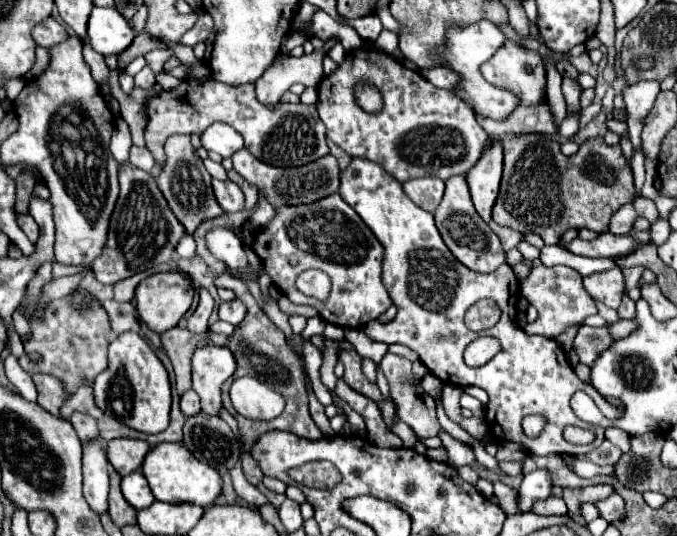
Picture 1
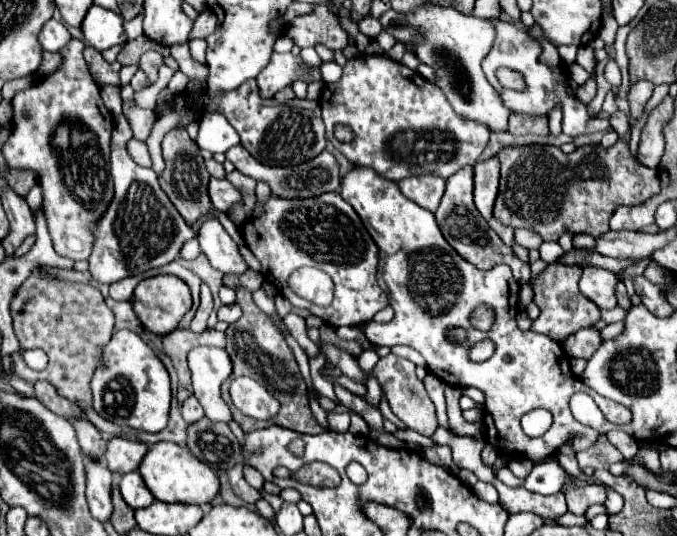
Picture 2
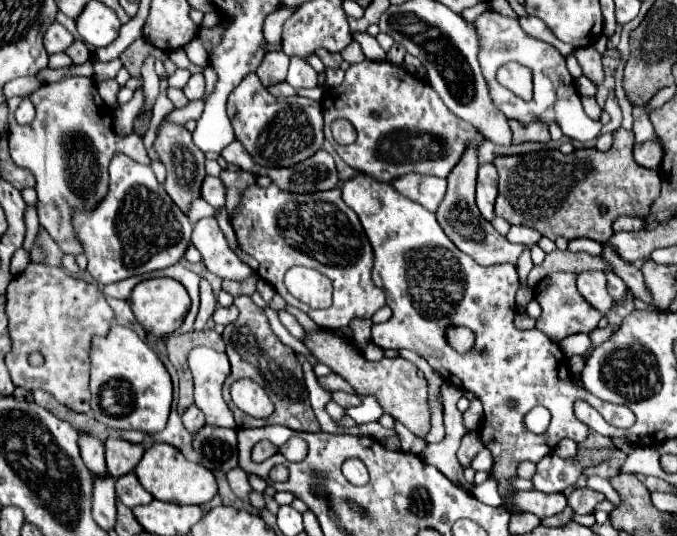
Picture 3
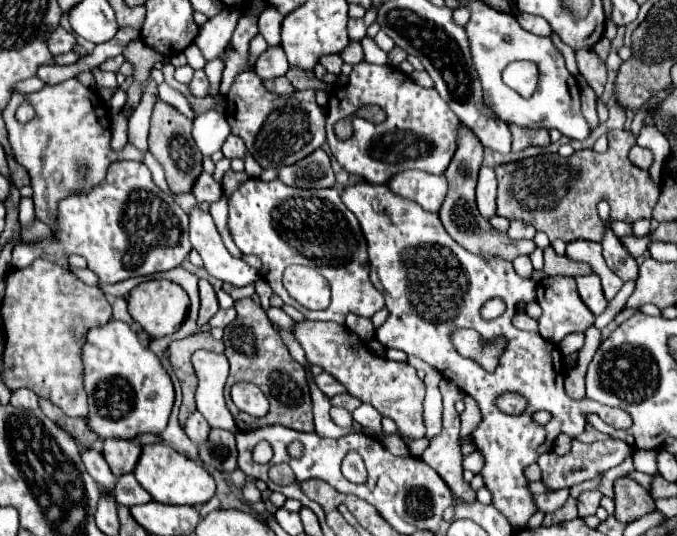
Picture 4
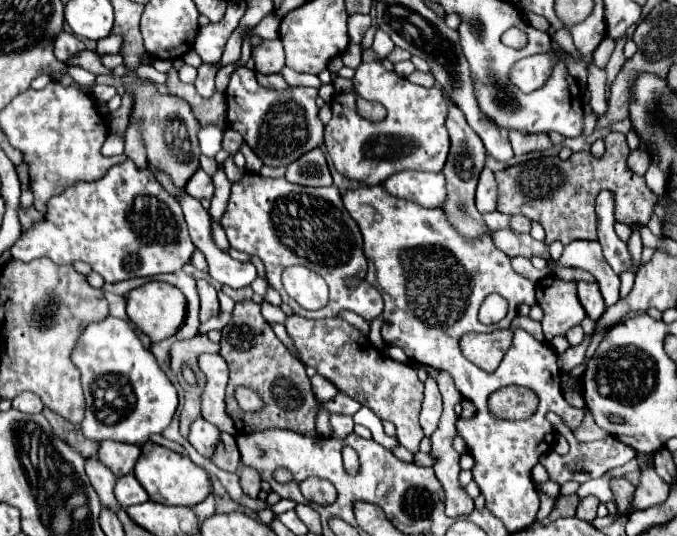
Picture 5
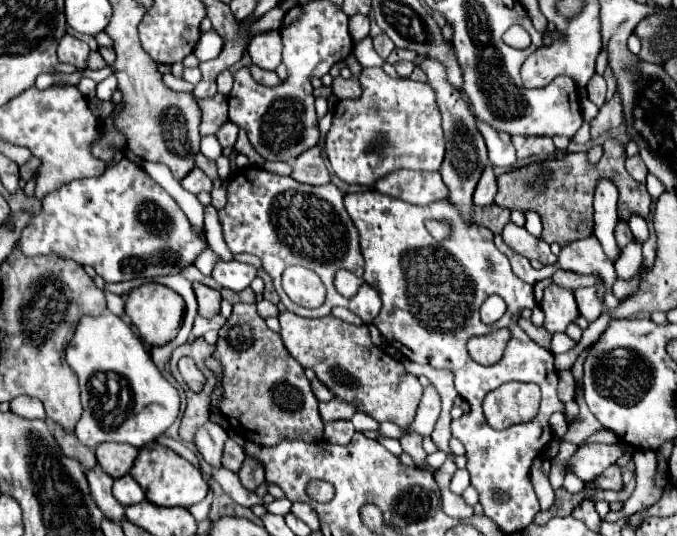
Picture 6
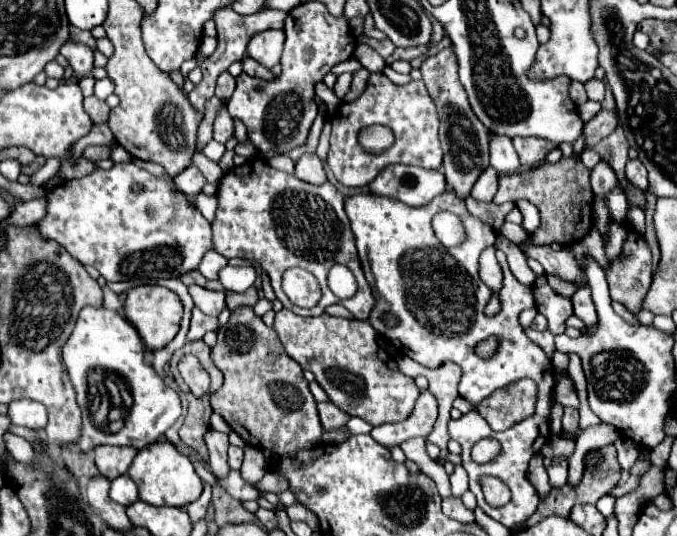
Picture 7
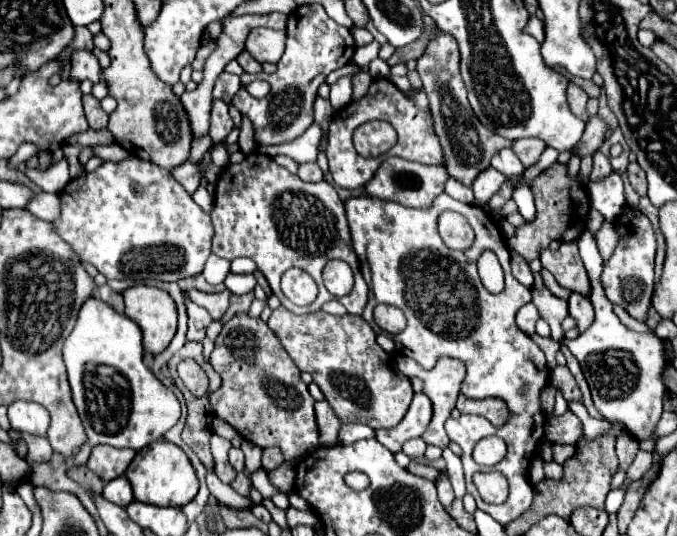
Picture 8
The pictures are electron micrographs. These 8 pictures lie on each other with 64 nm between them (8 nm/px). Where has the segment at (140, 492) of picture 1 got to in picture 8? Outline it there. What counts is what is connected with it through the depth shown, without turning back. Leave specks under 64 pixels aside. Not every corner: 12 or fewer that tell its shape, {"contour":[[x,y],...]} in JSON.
{"contour":[[114,478],[102,494],[116,506],[134,500],[132,486],[124,478]]}

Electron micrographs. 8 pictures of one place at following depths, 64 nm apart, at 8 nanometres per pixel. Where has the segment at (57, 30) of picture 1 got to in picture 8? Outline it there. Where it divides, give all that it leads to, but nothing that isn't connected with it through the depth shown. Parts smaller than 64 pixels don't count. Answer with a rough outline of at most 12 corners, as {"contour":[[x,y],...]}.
{"contour":[[88,50],[70,58],[72,78],[100,82],[102,68]]}

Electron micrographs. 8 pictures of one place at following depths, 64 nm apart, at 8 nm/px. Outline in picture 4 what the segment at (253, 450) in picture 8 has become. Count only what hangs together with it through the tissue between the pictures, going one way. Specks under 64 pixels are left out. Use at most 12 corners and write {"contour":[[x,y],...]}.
{"contour":[[246,478],[242,494],[248,502],[260,500],[254,478]]}

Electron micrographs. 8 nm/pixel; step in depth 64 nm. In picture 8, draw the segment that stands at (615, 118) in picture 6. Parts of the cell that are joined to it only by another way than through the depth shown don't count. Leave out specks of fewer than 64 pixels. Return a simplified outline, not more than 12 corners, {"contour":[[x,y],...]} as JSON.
{"contour":[[594,116],[582,140],[572,148],[580,158],[602,146],[606,124]]}

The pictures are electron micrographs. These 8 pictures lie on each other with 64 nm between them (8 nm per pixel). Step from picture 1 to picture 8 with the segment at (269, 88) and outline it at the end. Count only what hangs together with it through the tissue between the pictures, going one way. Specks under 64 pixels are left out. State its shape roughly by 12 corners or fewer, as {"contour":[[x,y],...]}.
{"contour":[[254,28],[246,50],[258,62],[278,62],[286,32]]}

